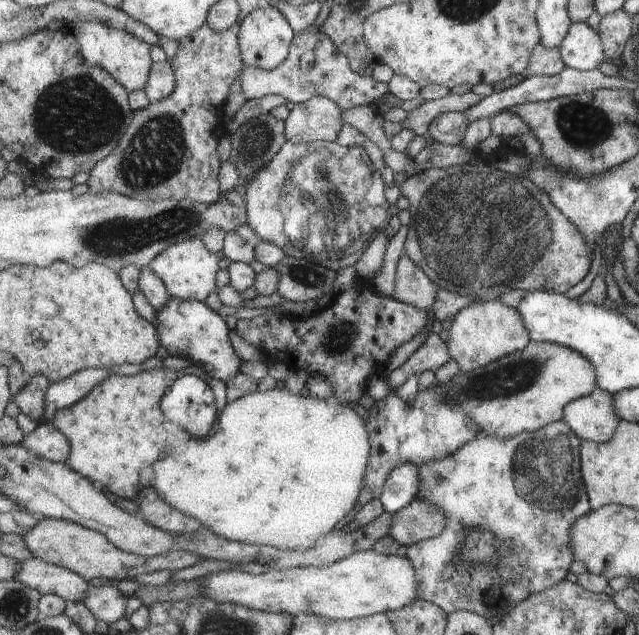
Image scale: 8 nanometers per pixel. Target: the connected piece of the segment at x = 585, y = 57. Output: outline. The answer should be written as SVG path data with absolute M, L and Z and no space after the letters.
M587 22L573 23L573 27L567 33L562 45L559 45L559 51L566 67L580 71L596 69L602 61L607 60L599 33L592 29Z

